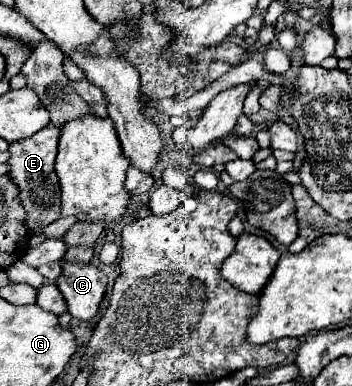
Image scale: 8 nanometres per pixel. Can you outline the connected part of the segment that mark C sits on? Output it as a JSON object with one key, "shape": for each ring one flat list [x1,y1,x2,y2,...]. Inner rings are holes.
{"shape":[[62,263,62,275,56,283,74,319,92,321,98,315,108,285,108,277,98,267]]}

